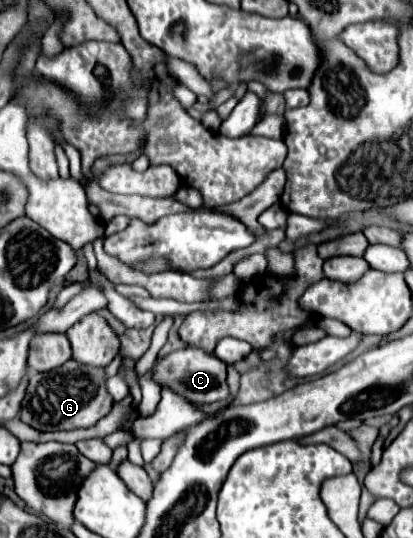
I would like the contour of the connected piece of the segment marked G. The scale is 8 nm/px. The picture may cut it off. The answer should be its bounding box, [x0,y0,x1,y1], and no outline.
[20,360,114,432]

